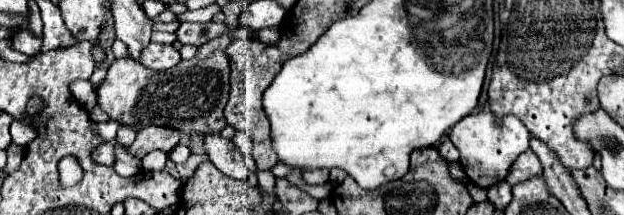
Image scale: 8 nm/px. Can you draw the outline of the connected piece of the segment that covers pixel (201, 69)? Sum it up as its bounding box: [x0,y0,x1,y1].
[96,33,236,135]

